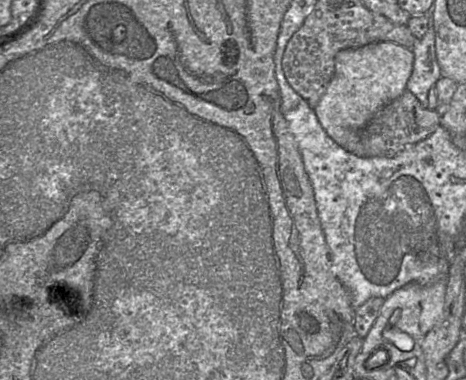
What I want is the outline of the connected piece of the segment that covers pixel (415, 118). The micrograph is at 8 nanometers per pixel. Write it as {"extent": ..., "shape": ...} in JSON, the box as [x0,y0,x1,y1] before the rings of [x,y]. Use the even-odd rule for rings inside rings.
{"extent":[360,89,440,156],"shape":[[[406,89],[399,97],[381,108],[360,132],[360,140],[369,156],[393,156],[407,145],[432,134],[440,125],[435,109],[424,108],[417,97]]]}

